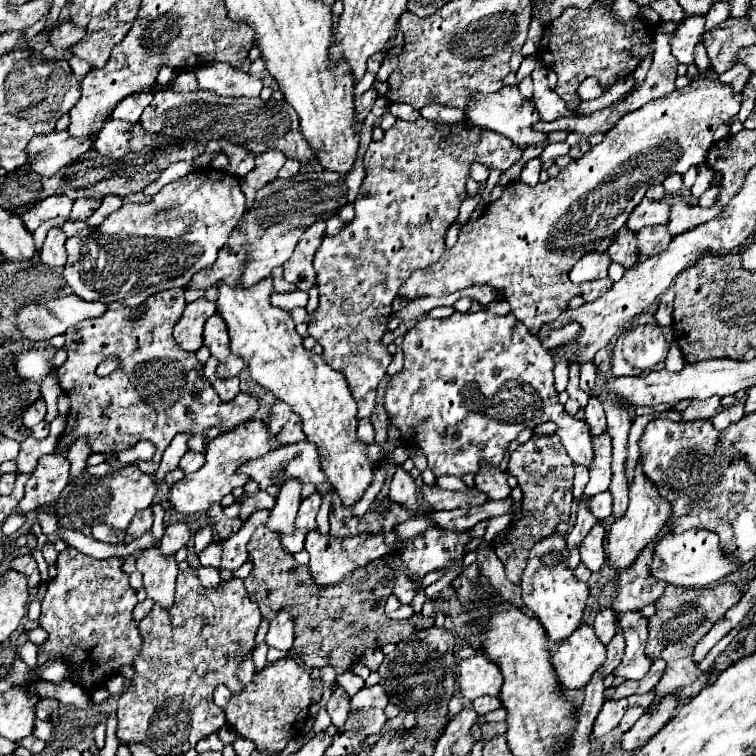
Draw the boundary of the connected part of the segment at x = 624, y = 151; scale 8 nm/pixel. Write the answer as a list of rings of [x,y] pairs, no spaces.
[[[699,77],[685,88],[625,114],[599,144],[591,146],[589,152],[585,152],[579,160],[573,160],[569,166],[565,166],[565,170],[561,168],[557,178],[549,178],[547,182],[533,188],[523,182],[505,186],[501,198],[491,202],[473,222],[473,226],[461,228],[459,240],[453,248],[445,250],[435,264],[413,272],[411,278],[403,282],[399,296],[411,300],[419,296],[445,296],[469,286],[487,284],[503,294],[515,316],[541,342],[543,348],[553,350],[559,344],[567,344],[567,340],[575,340],[579,334],[577,322],[569,322],[559,330],[551,330],[549,336],[541,336],[541,328],[553,324],[563,312],[567,312],[567,304],[573,296],[581,296],[581,286],[571,284],[567,278],[567,272],[573,268],[575,260],[591,250],[587,246],[613,236],[621,226],[625,226],[627,216],[641,202],[647,186],[661,184],[671,174],[683,174],[689,166],[699,166],[713,144],[713,132],[723,122],[733,118],[739,112],[739,106],[741,94],[735,94],[731,86],[721,84],[718,79]]]

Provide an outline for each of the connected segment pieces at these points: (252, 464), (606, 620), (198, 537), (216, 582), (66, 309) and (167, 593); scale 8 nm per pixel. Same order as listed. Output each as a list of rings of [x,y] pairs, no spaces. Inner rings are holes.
[[[303,440],[303,442],[297,442],[297,444],[287,444],[287,446],[279,446],[279,448],[273,448],[271,452],[267,452],[265,456],[261,458],[255,458],[255,460],[249,460],[247,464],[243,464],[241,472],[243,474],[249,474],[259,486],[261,490],[265,490],[267,494],[271,496],[277,496],[283,482],[287,480],[299,480],[301,484],[309,484],[313,482],[317,492],[321,494],[321,498],[327,494],[327,488],[323,488],[323,472],[319,468],[319,458],[317,456],[311,456],[311,454],[317,454],[317,448],[309,442],[309,440]],[[275,474],[281,474],[281,482],[277,484],[275,482]]]
[[[603,608],[603,610],[595,616],[593,628],[595,628],[597,638],[599,638],[603,644],[607,644],[607,642],[611,640],[611,636],[615,634],[615,616],[613,616],[611,608]]]
[[[201,526],[199,528],[199,532],[195,534],[195,554],[201,554],[209,544],[211,544],[211,540],[213,540],[213,530],[211,530],[211,526]]]
[[[199,566],[197,568],[197,576],[199,576],[199,580],[201,580],[201,584],[205,588],[219,590],[223,586],[223,580],[219,576],[219,568],[203,568],[203,566]]]
[[[73,294],[57,300],[47,300],[43,304],[23,306],[17,314],[17,326],[23,338],[35,342],[63,334],[81,320],[103,316],[105,310],[105,304],[85,302],[83,298]]]
[[[147,548],[137,558],[137,570],[143,574],[143,588],[147,598],[155,600],[161,608],[173,606],[177,562],[173,556],[161,556],[159,548]]]

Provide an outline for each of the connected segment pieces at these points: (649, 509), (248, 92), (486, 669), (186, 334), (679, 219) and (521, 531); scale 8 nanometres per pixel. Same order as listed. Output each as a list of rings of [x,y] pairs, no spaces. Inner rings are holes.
[[[641,460],[635,466],[635,476],[633,482],[629,486],[629,506],[627,512],[621,518],[615,518],[615,522],[611,524],[611,530],[607,534],[607,552],[609,552],[609,564],[611,568],[627,568],[629,564],[635,562],[635,556],[639,556],[639,552],[645,548],[645,544],[649,544],[659,528],[667,522],[667,518],[671,516],[671,502],[665,500],[657,486],[643,474],[641,468]]]
[[[223,62],[201,66],[195,70],[195,76],[201,90],[211,90],[229,98],[257,98],[263,88],[261,78],[245,74]]]
[[[475,654],[459,664],[459,688],[463,698],[475,700],[479,696],[497,696],[503,686],[503,674],[495,662],[483,654]]]
[[[205,298],[187,304],[181,318],[173,326],[175,342],[187,352],[197,352],[203,346],[203,336],[201,336],[203,324],[213,314],[215,314],[215,302],[209,302]]]
[[[677,202],[671,206],[669,212],[669,222],[665,224],[669,234],[679,234],[687,232],[687,228],[695,228],[695,224],[703,224],[719,214],[719,206],[713,204],[711,208],[701,208],[701,206],[689,206],[685,202]]]
[[[545,434],[531,438],[527,444],[521,444],[513,450],[509,458],[509,472],[517,478],[523,490],[523,518],[521,522],[505,528],[499,536],[495,536],[493,550],[503,562],[507,580],[519,584],[531,544],[543,540],[543,536],[549,536],[559,522],[569,520],[573,500],[573,462],[567,452],[563,452],[559,438],[555,434]]]

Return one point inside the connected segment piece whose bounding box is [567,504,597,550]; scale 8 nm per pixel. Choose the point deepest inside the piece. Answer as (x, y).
(584, 523)

